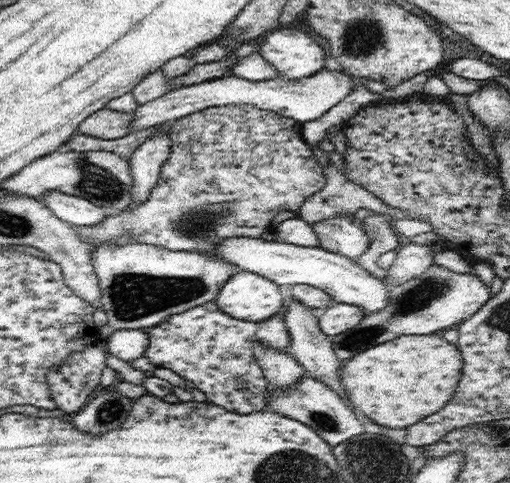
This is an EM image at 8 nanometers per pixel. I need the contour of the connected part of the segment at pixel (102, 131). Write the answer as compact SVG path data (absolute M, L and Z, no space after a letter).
M106 106L87 116L79 124L78 131L98 138L115 139L128 134L133 122L134 112L120 112Z

